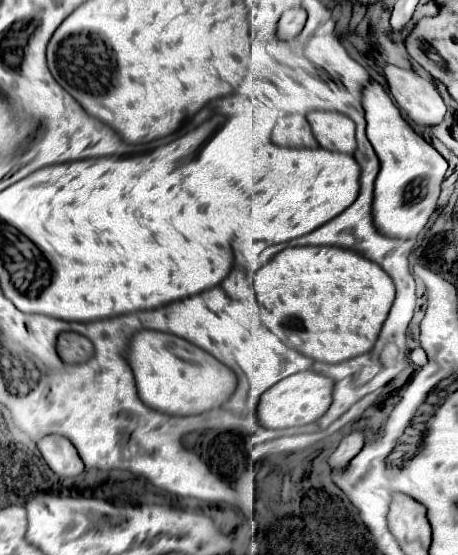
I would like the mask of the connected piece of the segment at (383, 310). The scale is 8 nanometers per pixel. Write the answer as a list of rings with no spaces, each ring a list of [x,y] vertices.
[[[286,247],[284,251],[280,251],[278,255],[274,255],[264,267],[260,267],[254,273],[254,287],[258,293],[258,303],[260,303],[260,319],[262,323],[280,339],[284,341],[288,347],[296,349],[298,353],[314,359],[314,361],[322,361],[322,363],[342,363],[344,359],[352,359],[356,355],[368,353],[382,329],[384,319],[388,317],[388,311],[392,307],[394,301],[394,283],[392,279],[370,259],[366,259],[364,255],[352,251],[352,249],[342,249],[342,247]]]

